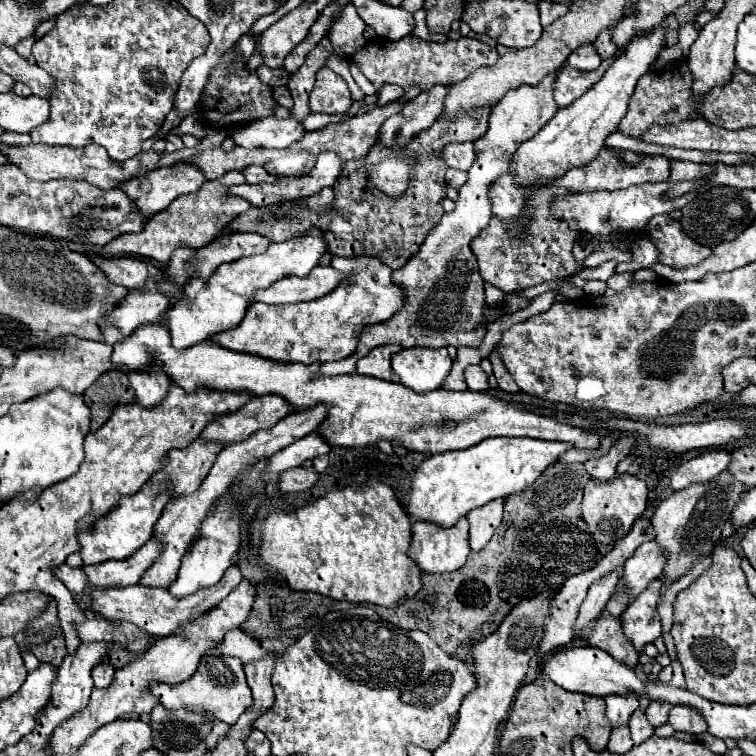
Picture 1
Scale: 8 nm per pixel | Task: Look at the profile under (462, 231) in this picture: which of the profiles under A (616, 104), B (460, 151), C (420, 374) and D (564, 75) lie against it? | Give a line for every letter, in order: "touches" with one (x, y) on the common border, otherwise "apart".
A: touches (530, 138)
B: touches (474, 156)
C: touches (424, 347)
D: touches (552, 92)

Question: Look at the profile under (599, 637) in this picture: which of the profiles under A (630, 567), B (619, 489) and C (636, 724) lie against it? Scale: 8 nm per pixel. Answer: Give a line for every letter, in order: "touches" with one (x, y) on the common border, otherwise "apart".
A: touches (611, 614)
B: apart
C: apart

